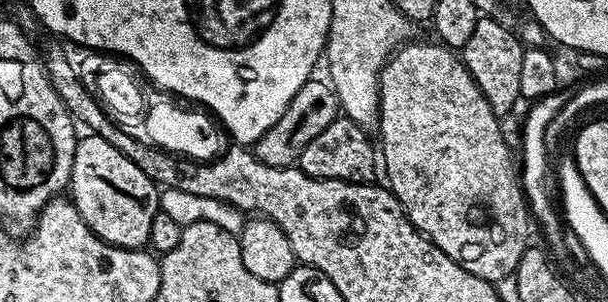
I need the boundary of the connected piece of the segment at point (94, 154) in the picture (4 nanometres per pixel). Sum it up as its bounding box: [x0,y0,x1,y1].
[69,132,161,250]

